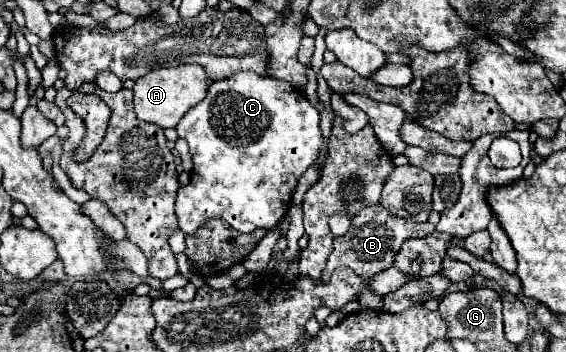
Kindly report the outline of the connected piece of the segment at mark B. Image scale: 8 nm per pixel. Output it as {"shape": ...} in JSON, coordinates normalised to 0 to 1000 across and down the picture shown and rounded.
{"shape":[[[657,585],[657,591],[636,597],[636,608],[629,608],[622,619],[622,636],[618,636],[615,659],[590,676],[590,710],[587,710],[587,722],[583,722],[580,744],[576,744],[569,801],[580,801],[583,778],[597,756],[615,756],[633,784],[654,790],[654,784],[661,784],[661,778],[668,778],[668,773],[693,756],[693,739],[696,739],[696,727],[707,710],[714,682],[749,676],[749,670],[756,670],[763,659],[767,659],[767,636],[760,636],[760,631],[735,636],[735,631],[721,631],[714,619],[700,619],[700,614],[686,608],[686,597],[678,597],[675,585]]]}

